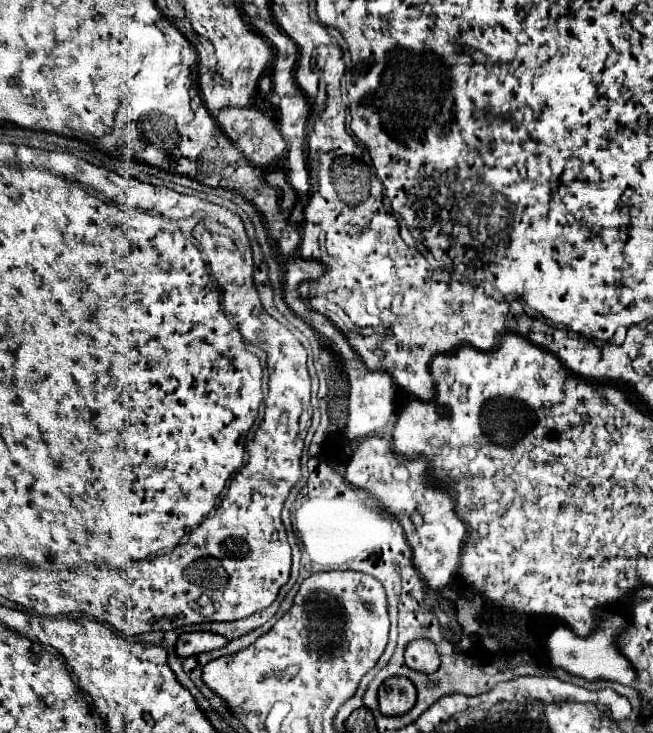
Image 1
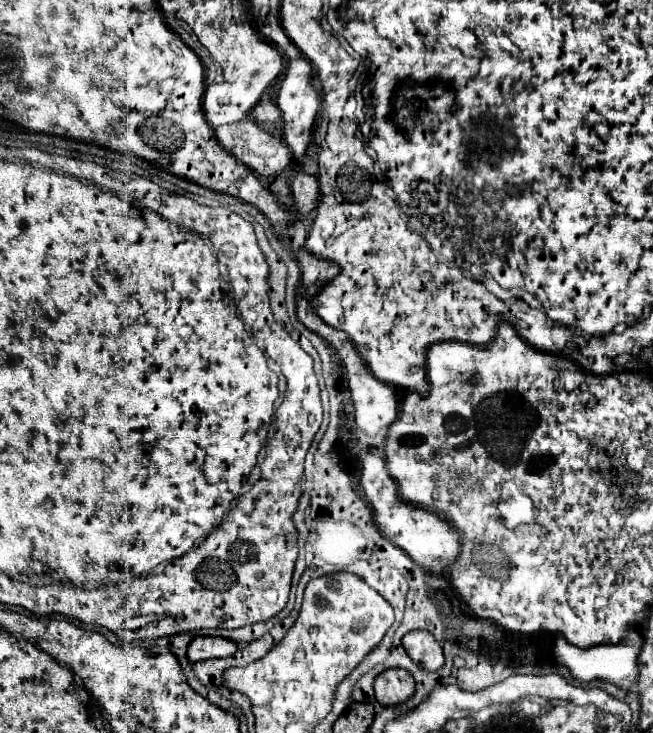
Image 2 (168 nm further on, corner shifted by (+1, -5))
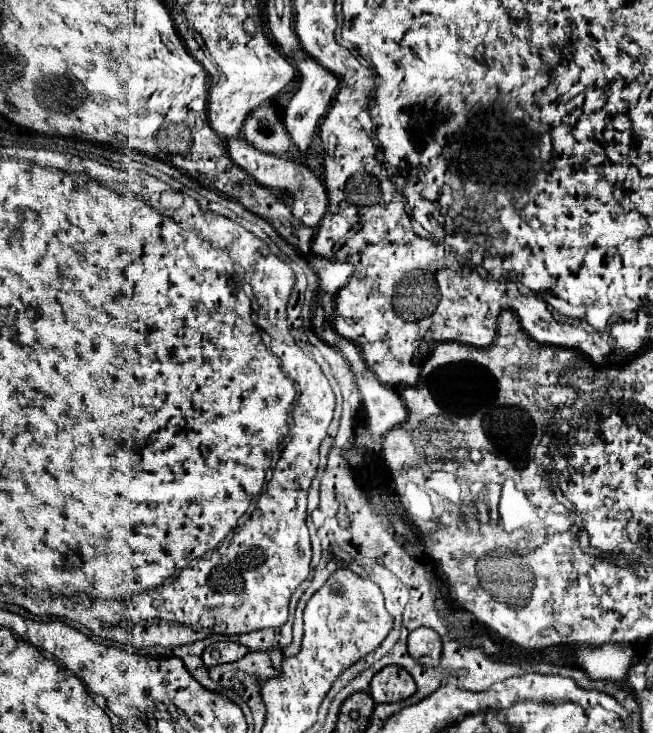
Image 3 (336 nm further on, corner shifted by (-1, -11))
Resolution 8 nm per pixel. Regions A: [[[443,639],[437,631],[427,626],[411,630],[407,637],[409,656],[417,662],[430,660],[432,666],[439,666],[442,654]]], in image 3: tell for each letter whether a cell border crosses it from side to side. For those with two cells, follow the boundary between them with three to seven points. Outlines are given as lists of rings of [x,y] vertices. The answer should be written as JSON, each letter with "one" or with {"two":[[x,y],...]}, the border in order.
{"A":"one"}

